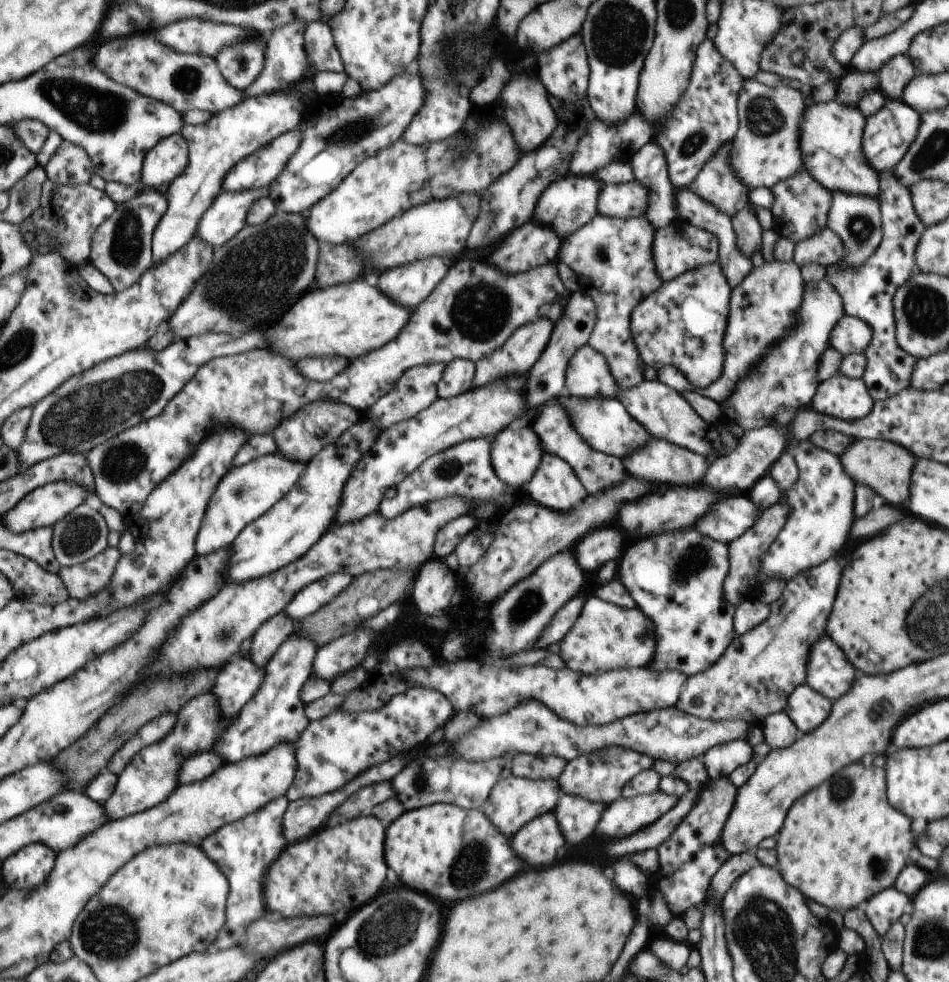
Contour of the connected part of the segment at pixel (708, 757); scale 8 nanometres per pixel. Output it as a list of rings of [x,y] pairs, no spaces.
[[[731,741],[710,748],[700,760],[710,780],[728,777],[736,768],[751,760],[753,748],[748,741]]]

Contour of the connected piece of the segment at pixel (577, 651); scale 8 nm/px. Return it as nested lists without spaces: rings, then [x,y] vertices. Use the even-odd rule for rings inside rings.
[[[590,596],[574,626],[560,642],[560,658],[567,668],[582,674],[594,674],[614,668],[644,667],[653,662],[656,636],[652,620],[637,607],[626,609]]]

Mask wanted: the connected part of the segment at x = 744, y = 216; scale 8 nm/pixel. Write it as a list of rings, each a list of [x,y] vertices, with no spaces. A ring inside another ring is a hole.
[[[748,202],[747,206],[733,215],[731,222],[737,235],[739,251],[751,260],[751,256],[756,250],[761,251],[762,234],[754,205]]]

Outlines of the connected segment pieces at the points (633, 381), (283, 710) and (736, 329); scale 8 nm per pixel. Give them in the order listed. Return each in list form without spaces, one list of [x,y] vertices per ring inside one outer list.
[[[595,215],[590,222],[561,240],[557,263],[570,267],[578,277],[585,294],[595,305],[596,323],[588,345],[604,356],[618,387],[630,389],[644,380],[646,366],[630,336],[632,310],[662,284],[653,264],[652,248],[655,230],[644,215],[617,218]]]
[[[298,633],[290,635],[289,638],[278,648],[274,657],[265,667],[265,678],[262,685],[250,701],[240,710],[240,713],[233,718],[233,724],[225,730],[222,738],[217,742],[218,750],[214,750],[224,763],[234,763],[242,761],[247,757],[254,757],[268,750],[271,750],[279,743],[291,741],[296,742],[307,728],[309,720],[305,716],[305,704],[301,699],[301,691],[305,683],[312,676],[313,661],[318,653],[317,645],[304,635]]]
[[[793,261],[764,262],[762,266],[755,268],[744,277],[740,284],[731,288],[730,316],[728,316],[728,328],[726,328],[724,348],[724,372],[722,376],[712,382],[708,387],[694,388],[690,382],[672,366],[664,366],[657,370],[657,381],[680,393],[694,392],[702,397],[710,398],[716,403],[725,401],[733,393],[737,382],[744,379],[748,368],[762,358],[766,348],[777,345],[789,329],[797,325],[797,311],[800,307],[805,281],[801,276],[801,268]]]

